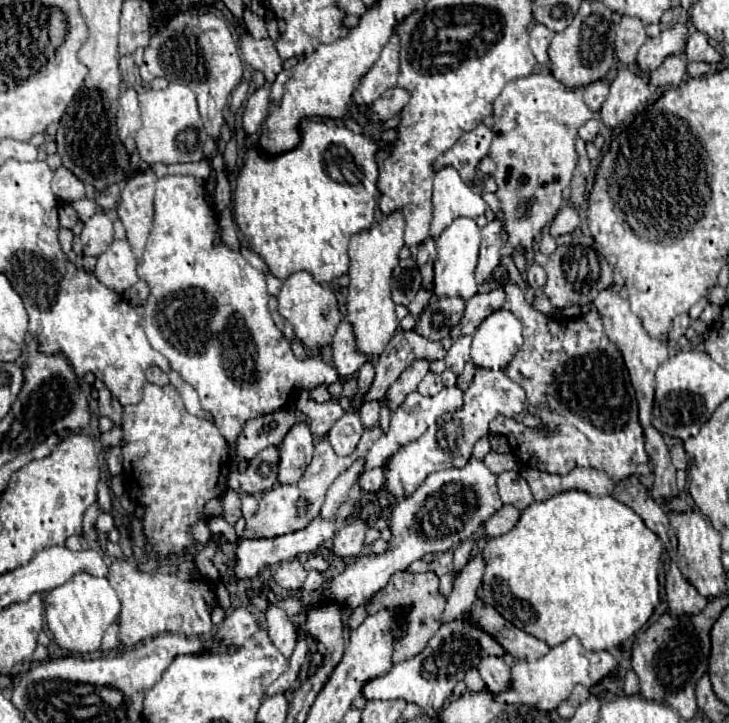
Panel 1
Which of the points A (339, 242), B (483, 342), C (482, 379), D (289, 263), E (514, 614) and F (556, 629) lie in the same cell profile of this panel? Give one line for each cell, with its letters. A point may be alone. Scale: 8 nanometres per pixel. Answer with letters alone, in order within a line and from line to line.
A D
B
C
E F

